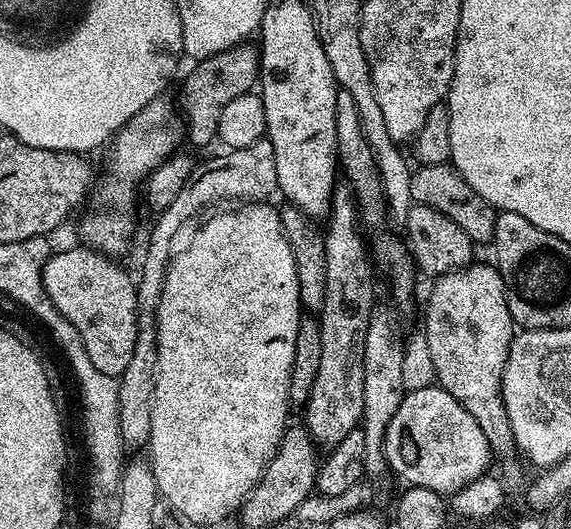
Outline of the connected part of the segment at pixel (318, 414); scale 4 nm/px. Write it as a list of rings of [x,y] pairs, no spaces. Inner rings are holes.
[[[344,184],[337,185],[332,192],[332,210],[328,213],[326,219],[326,229],[323,231],[324,247],[326,248],[326,296],[322,308],[318,312],[318,321],[320,323],[320,335],[322,336],[322,361],[318,364],[318,376],[314,376],[314,388],[310,388],[310,396],[306,403],[306,411],[308,410],[308,419],[306,425],[308,434],[312,437],[313,442],[321,451],[330,452],[338,444],[342,444],[342,440],[346,440],[346,436],[351,430],[357,429],[358,423],[363,419],[364,409],[362,408],[362,372],[364,371],[364,345],[366,344],[366,332],[368,325],[372,319],[374,303],[372,303],[372,266],[368,263],[368,250],[364,247],[364,238],[360,235],[362,231],[362,219],[358,213],[356,199],[349,187]]]

